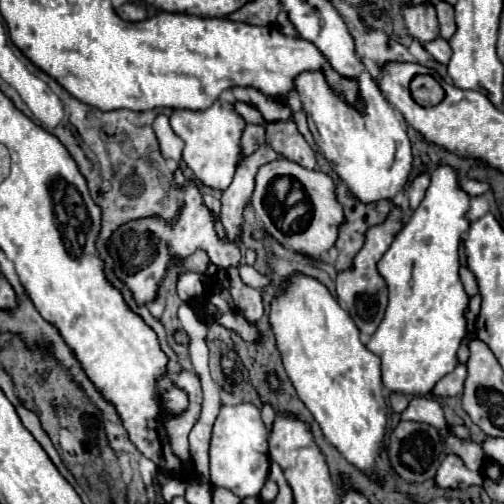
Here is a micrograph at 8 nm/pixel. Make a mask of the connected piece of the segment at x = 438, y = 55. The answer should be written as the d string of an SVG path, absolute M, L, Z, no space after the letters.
M437 37L437 39L433 39L433 41L423 43L423 47L425 47L427 53L433 55L439 63L445 63L445 65L449 63L449 59L451 59L451 47L449 47L449 43L447 43L445 39Z

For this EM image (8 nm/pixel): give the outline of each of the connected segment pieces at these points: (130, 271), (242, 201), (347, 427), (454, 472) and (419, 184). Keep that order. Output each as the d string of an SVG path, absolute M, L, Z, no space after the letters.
M193 183L183 191L181 201L183 201L183 207L179 209L179 217L175 225L169 221L161 221L161 217L141 217L137 221L127 221L125 225L117 227L117 233L113 233L113 237L109 237L107 241L109 255L113 257L113 273L133 293L133 299L139 307L151 303L157 297L171 259L181 261L189 257L195 249L205 249L211 257L211 263L223 269L231 265L233 267L239 265L241 253L237 243L235 241L221 243L217 239L211 211L203 205L201 193Z
M261 145L253 155L241 159L231 185L221 197L221 221L229 237L239 235L239 225L243 221L243 207L251 199L255 187L255 173L261 165L279 159L279 155L269 147Z
M293 273L283 293L273 297L269 323L277 341L277 351L281 355L283 367L299 399L313 413L315 421L321 425L325 439L331 445L335 445L349 463L373 475L375 459L383 447L383 435L387 425L385 401L381 395L381 389L383 389L381 359L361 343L359 329L353 325L353 319L349 317L349 313L345 313L345 309L341 309L337 299L329 293L329 289L321 281L305 273Z
M449 453L435 475L435 485L441 489L467 489L471 485L483 485L483 477L469 471L457 455Z
M427 173L419 175L419 177L411 183L411 187L409 187L409 209L411 209L411 211L417 209L417 205L423 201L427 187L429 187L429 175L427 175Z

